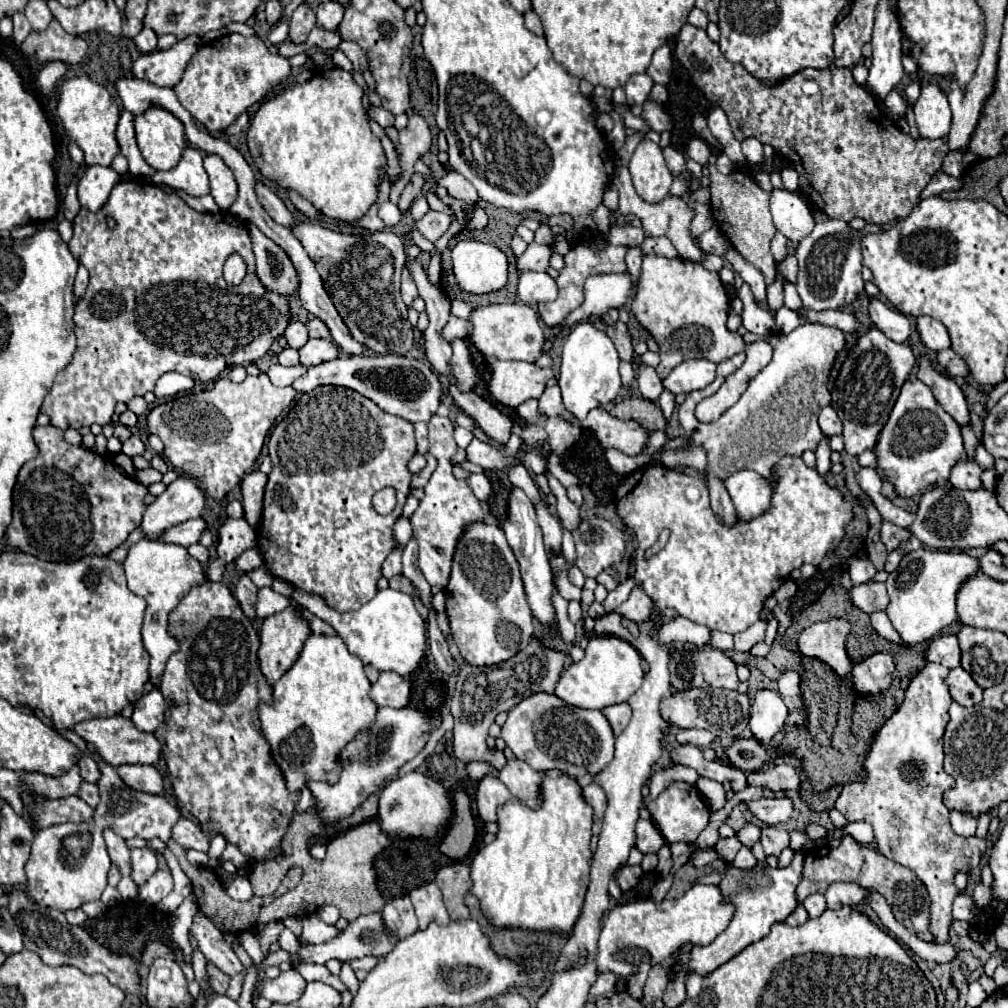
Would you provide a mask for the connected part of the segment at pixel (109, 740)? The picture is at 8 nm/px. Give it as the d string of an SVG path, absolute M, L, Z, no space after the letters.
M122 715L112 717L112 719L90 719L90 721L78 723L74 727L74 733L80 735L84 741L92 743L96 747L96 751L114 767L124 765L124 763L150 763L150 765L154 765L160 757L158 739L152 733L136 729L136 725Z

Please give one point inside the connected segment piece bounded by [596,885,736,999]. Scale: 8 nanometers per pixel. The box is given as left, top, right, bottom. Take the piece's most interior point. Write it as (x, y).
(631, 933)

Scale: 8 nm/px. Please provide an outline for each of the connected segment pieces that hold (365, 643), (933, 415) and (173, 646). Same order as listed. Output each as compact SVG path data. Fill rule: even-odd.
M388 587L384 591L378 591L376 597L366 605L362 605L358 611L348 611L348 613L338 613L330 609L324 603L324 599L318 595L294 593L292 599L298 601L308 611L312 611L322 621L330 623L344 639L348 651L360 657L364 665L372 665L378 671L396 671L398 675L410 675L418 667L424 655L426 623L416 611L410 595L404 595Z
M910 377L900 397L884 425L874 453L878 455L878 473L884 481L894 483L896 493L902 497L912 497L932 485L944 485L948 481L950 469L964 455L962 433L956 427L952 415L948 415L932 395L932 389L920 379Z
M142 539L130 547L128 557L124 561L124 571L126 571L126 579L128 579L128 589L132 593L144 597L148 603L144 627L142 627L142 639L144 639L144 647L148 649L148 653L152 657L150 679L154 683L158 683L168 657L174 651L178 651L178 641L174 637L170 637L166 631L168 615L192 587L206 581L204 565L200 561L196 561L194 557L190 557L186 547Z

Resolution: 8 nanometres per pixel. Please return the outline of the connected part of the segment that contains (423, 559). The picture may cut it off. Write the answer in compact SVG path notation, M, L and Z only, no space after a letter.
M438 459L438 467L432 473L428 485L424 487L424 499L420 499L420 507L416 513L410 517L414 535L418 539L418 561L420 561L420 571L424 573L426 581L430 585L446 587L448 577L450 577L450 563L454 555L456 541L468 521L482 521L484 519L484 509L480 501L472 495L472 489L464 479L456 479L452 475L452 465L450 459Z

